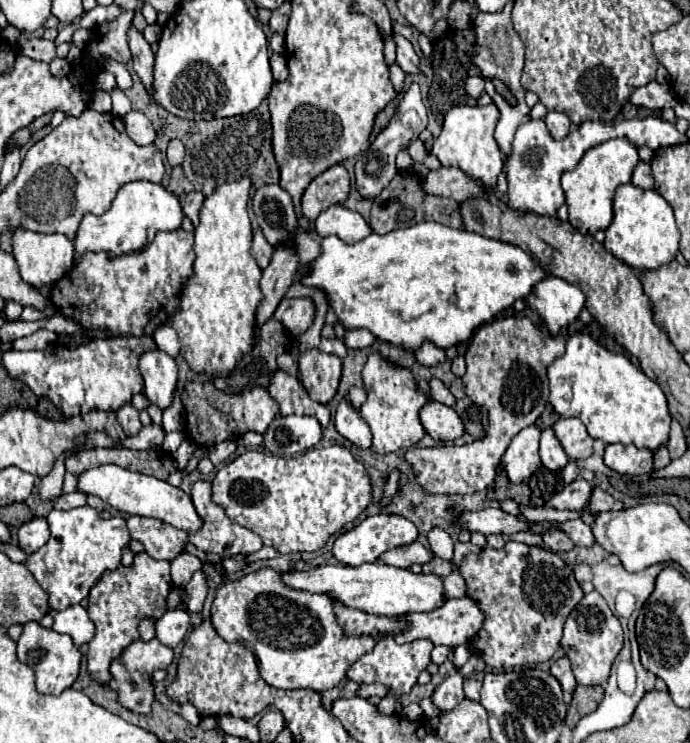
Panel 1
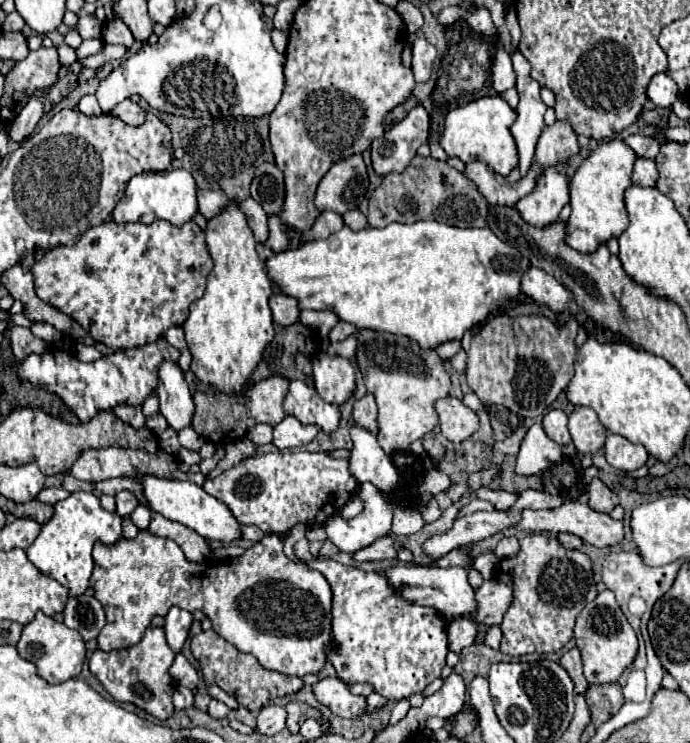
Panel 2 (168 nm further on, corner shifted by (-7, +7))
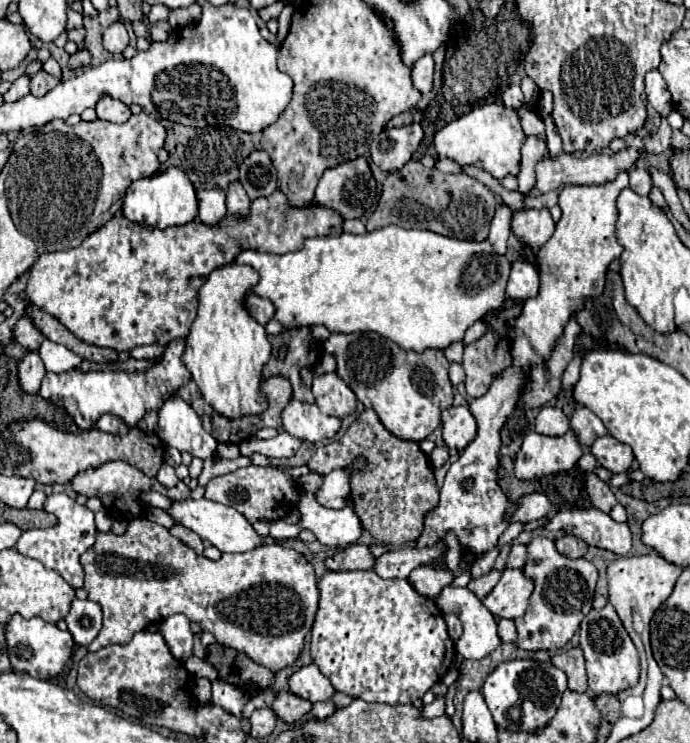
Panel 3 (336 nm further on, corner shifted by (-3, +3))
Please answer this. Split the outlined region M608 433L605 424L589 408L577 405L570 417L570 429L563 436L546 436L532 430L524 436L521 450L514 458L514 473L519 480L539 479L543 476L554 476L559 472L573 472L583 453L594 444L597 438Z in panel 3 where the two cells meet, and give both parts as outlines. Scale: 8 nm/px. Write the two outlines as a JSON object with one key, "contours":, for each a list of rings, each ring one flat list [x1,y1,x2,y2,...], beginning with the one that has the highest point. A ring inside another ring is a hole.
{"contours":[[[582,405,575,407,575,411,570,417,570,429,576,432,579,443,584,450,590,448,597,438,608,433,601,418]],[[569,429,563,436,546,436,532,430,524,436,521,450,514,458,514,473,519,480,554,476,559,472,573,472,586,451]]]}

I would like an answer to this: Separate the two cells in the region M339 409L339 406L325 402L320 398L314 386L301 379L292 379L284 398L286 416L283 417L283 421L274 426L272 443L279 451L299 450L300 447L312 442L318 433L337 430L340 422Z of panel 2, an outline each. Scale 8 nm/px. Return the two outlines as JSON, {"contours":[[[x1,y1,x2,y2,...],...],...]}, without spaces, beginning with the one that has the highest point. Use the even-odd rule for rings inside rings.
{"contours":[[[292,379,284,398,286,415,292,414,302,424,316,424,321,432,337,430,340,407,320,398,314,386,301,379]],[[288,414,274,426,272,443,279,451,299,450,312,442,320,432,316,424,302,424,295,416]]]}

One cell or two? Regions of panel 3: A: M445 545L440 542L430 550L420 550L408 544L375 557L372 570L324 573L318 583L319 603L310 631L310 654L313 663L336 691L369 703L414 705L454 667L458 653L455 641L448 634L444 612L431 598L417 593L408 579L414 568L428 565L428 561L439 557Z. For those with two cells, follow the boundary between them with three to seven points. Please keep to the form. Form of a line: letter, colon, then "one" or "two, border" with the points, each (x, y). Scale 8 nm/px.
A: two, border (372, 568), (380, 577), (407, 579)

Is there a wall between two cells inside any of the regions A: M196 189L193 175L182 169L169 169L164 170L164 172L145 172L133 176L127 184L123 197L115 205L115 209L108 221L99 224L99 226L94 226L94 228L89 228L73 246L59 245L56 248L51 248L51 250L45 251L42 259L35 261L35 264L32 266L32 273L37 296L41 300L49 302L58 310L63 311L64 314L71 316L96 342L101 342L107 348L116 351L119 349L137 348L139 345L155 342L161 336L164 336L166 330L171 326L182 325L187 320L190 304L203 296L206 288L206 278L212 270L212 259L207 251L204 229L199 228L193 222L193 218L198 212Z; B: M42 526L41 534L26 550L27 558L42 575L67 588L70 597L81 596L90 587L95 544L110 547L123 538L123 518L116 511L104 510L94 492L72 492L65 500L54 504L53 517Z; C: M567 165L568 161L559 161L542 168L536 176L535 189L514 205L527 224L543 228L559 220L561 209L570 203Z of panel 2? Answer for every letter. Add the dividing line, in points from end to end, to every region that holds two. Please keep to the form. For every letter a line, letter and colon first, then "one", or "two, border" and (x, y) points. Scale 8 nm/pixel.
A: two, border (192, 219), (183, 225), (174, 225), (164, 219), (147, 224), (109, 220)
B: one
C: one

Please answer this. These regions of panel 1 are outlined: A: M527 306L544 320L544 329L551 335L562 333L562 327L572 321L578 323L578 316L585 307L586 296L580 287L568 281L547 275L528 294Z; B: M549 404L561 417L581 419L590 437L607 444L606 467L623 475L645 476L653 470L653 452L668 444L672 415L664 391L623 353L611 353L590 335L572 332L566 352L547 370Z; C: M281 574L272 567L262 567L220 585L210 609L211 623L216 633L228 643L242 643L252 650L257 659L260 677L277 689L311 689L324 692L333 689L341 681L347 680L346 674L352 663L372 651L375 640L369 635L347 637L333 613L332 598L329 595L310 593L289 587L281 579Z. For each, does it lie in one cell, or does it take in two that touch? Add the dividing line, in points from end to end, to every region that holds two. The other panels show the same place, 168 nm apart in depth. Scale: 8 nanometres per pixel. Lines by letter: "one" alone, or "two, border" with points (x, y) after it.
A: one
B: two, border (607, 444), (621, 443), (624, 446), (632, 444), (638, 448), (647, 448), (652, 452)
C: one

